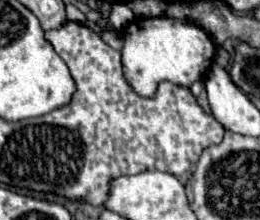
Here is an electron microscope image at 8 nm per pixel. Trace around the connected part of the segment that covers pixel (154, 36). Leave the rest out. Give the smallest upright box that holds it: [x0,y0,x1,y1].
[123,16,215,98]

